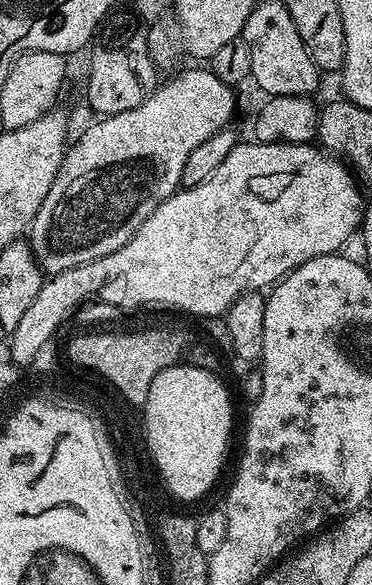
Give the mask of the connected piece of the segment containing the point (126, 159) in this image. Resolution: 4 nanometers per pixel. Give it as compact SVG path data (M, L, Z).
M207 68L184 70L181 74L174 75L169 82L161 81L156 89L152 91L151 96L138 107L130 108L127 112L105 115L97 119L98 122L90 125L77 141L75 139L69 145L64 160L58 168L58 176L54 180L50 192L46 192L46 200L42 200L42 208L38 208L35 218L32 219L30 247L33 257L43 273L48 276L60 274L63 270L93 262L102 256L110 256L110 252L118 252L118 248L122 248L122 244L130 241L136 234L137 228L152 215L154 208L158 208L158 204L165 202L170 195L176 193L181 187L182 169L185 168L186 159L194 152L194 148L198 148L203 141L208 140L215 132L227 129L231 125L230 120L236 114L236 93L237 91L233 87L227 86L222 80L218 80L218 76L214 76L211 70Z

